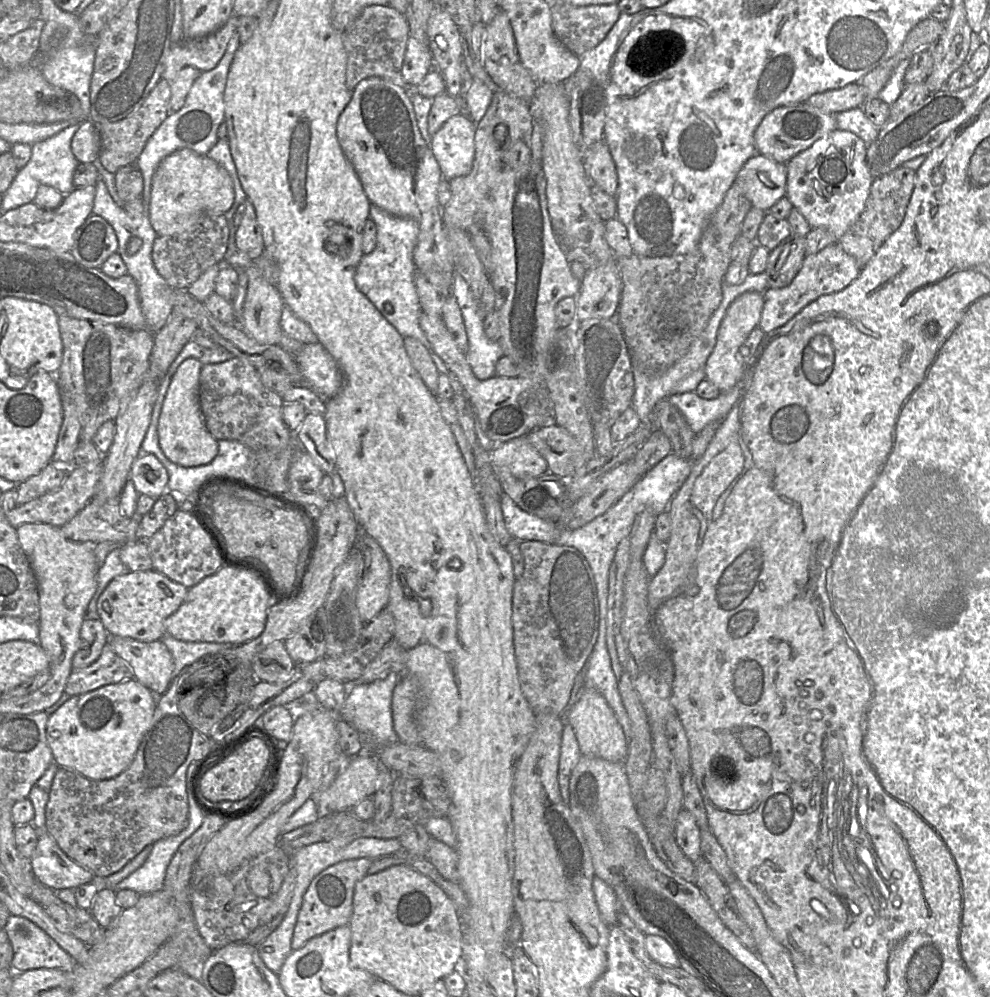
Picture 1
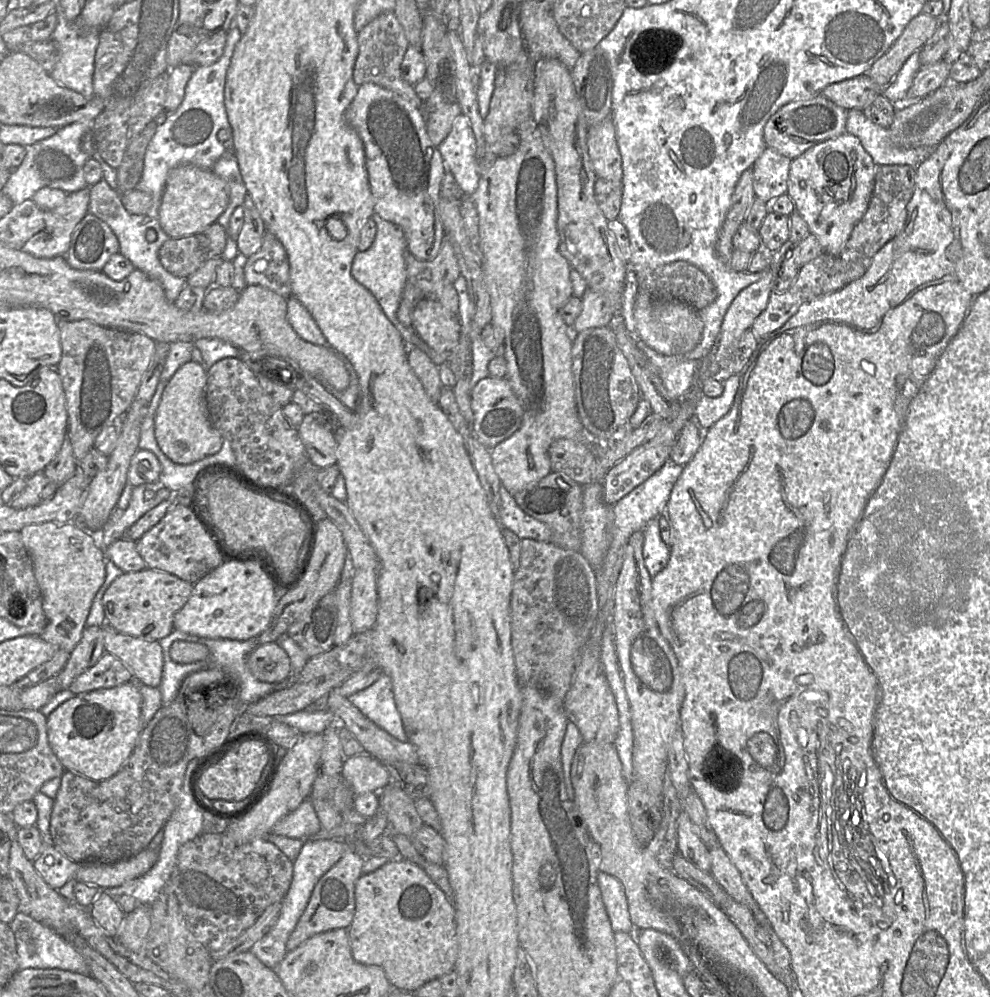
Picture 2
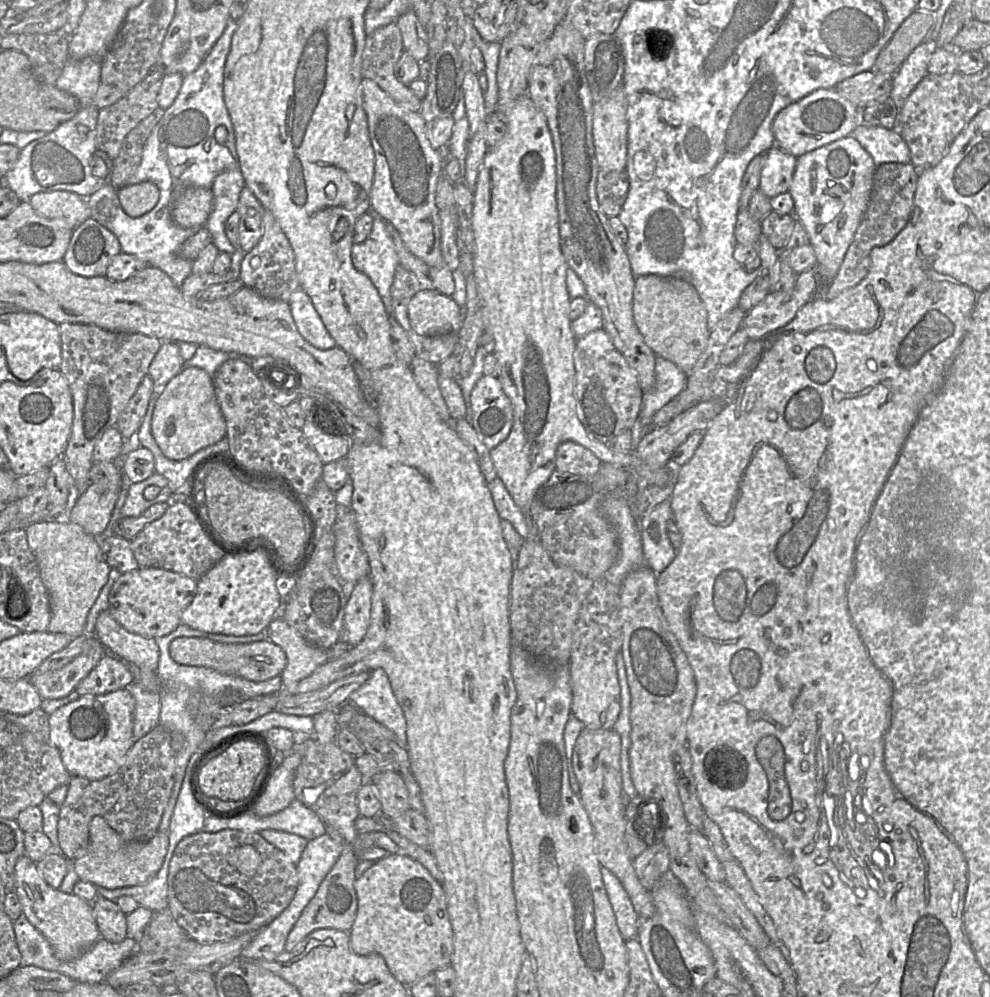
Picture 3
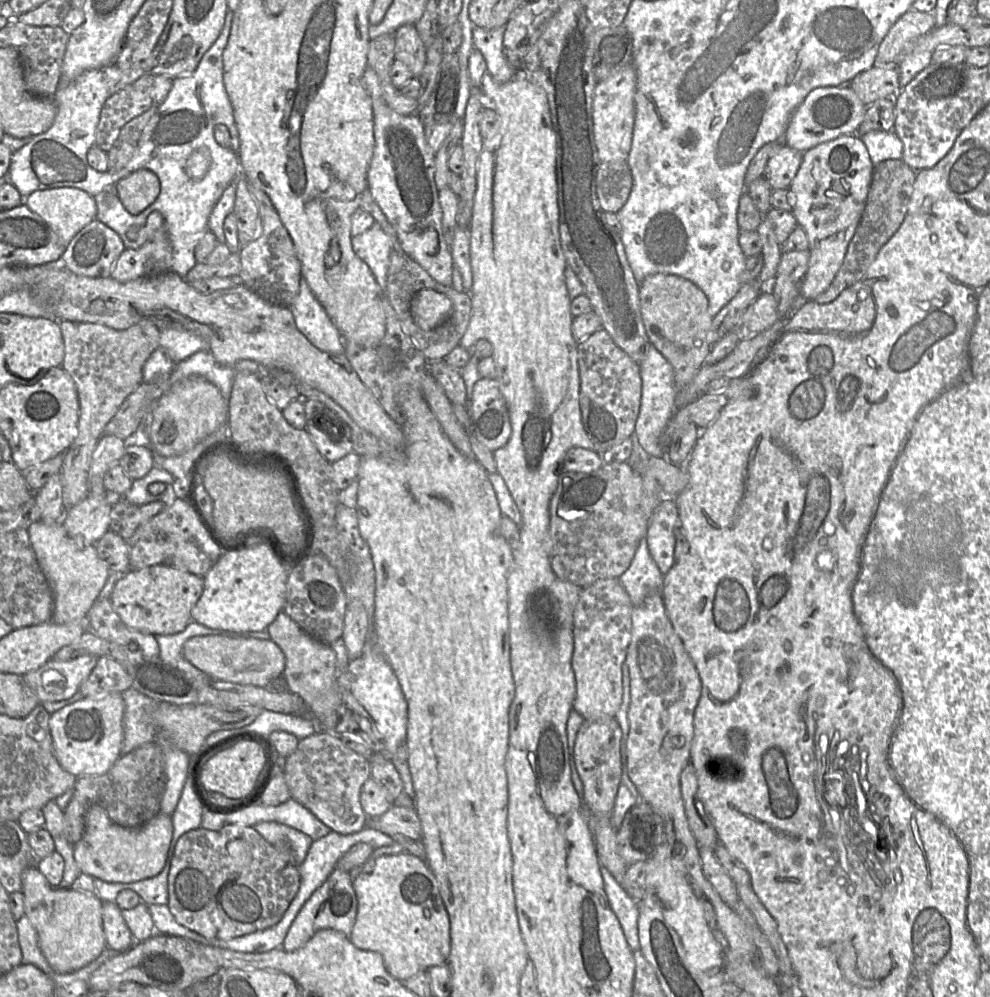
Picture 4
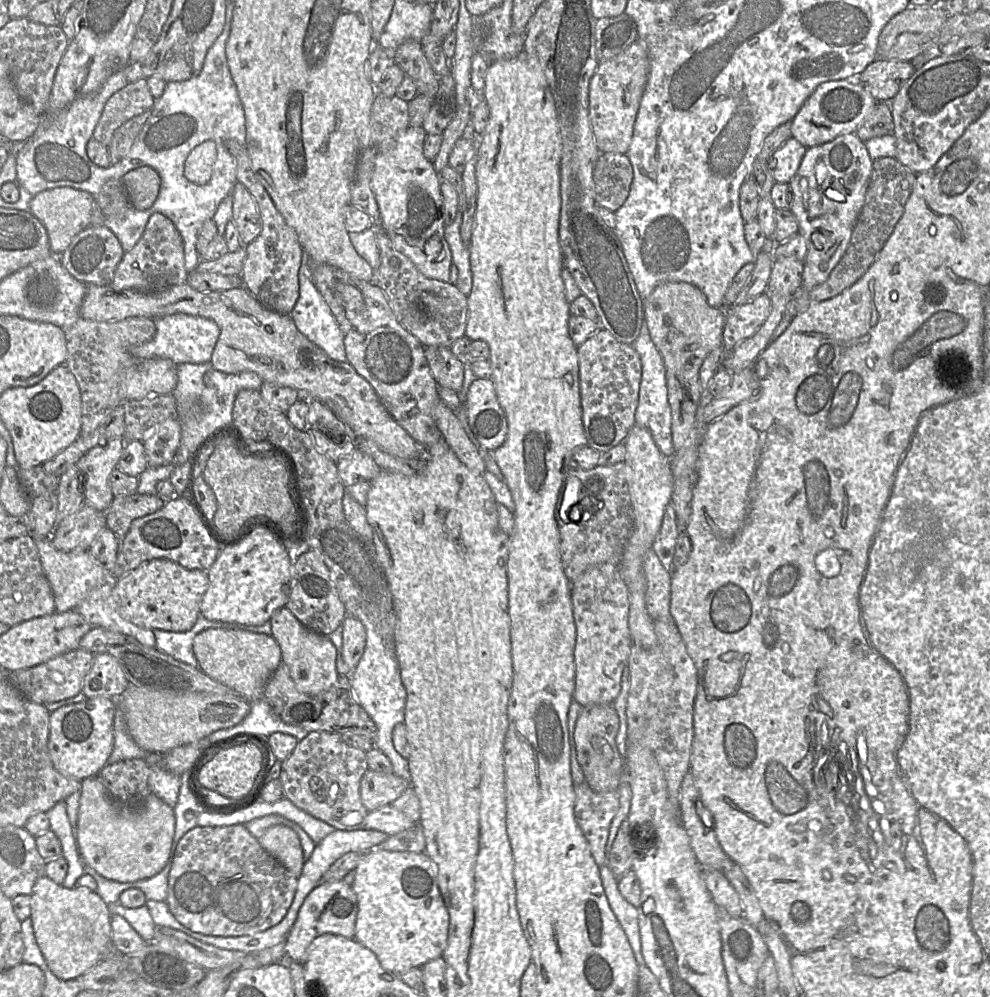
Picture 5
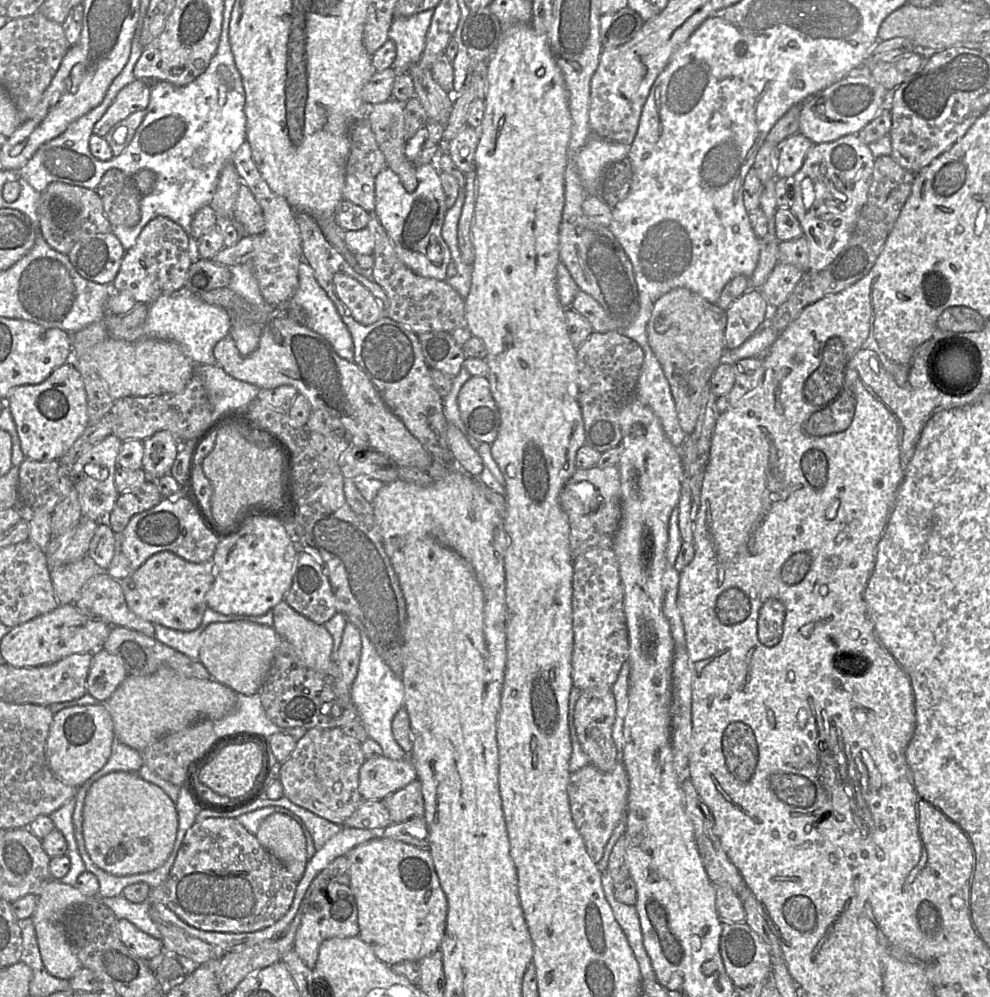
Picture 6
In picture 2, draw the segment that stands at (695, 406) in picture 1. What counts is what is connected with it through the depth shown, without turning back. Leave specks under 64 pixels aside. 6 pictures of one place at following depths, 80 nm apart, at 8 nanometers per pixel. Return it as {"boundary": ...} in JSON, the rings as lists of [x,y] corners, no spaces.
{"boundary":[[[732,375],[721,380],[724,381],[722,394],[718,397],[702,395],[696,405],[694,419],[703,431],[729,412],[739,389],[740,375]]]}

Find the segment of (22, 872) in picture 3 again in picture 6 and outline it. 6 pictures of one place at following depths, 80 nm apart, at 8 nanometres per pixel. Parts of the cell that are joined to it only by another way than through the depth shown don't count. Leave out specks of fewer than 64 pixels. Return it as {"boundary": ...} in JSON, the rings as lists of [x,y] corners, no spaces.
{"boundary":[[[49,879],[44,883],[41,893],[37,896],[36,907],[31,919],[34,925],[42,963],[46,970],[56,978],[69,980],[82,968],[64,930],[63,918],[69,911],[88,903],[93,898],[97,897],[87,897],[75,888],[75,886],[64,884],[55,879]]]}

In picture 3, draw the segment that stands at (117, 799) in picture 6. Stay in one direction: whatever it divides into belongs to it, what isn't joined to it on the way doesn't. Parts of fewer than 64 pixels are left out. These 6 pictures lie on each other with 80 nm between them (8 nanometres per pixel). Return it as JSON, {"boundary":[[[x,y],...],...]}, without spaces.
{"boundary":[[[94,816],[89,824],[89,843],[85,853],[76,858],[74,869],[80,880],[90,882],[96,887],[106,889],[116,889],[140,885],[151,879],[160,870],[168,848],[167,832],[157,831],[155,835],[144,842],[125,841],[115,830],[113,830],[106,820],[101,816]]]}

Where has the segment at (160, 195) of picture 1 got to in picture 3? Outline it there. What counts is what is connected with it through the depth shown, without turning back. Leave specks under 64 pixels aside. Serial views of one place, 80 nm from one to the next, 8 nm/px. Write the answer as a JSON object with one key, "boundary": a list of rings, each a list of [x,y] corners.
{"boundary":[[[189,187],[175,199],[171,207],[171,216],[180,227],[199,229],[205,226],[212,207],[211,188]]]}

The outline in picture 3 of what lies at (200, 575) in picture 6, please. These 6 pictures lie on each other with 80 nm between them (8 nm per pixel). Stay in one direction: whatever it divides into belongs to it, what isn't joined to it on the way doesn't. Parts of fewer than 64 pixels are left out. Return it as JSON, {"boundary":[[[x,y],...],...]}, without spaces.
{"boundary":[[[160,568],[123,573],[109,593],[109,612],[128,632],[146,638],[167,636],[182,623],[182,614],[197,593],[197,580]]]}

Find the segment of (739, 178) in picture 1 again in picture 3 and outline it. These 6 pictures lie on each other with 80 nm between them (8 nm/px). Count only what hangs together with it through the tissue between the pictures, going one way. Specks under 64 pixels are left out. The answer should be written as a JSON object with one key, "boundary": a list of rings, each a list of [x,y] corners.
{"boundary":[[[775,145],[766,151],[766,161],[760,175],[758,189],[769,198],[790,188],[797,157]]]}

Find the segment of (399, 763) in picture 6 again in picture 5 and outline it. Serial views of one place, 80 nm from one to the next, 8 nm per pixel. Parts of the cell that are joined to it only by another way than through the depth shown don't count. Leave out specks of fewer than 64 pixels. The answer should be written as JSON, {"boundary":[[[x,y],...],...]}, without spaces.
{"boundary":[[[367,769],[360,781],[360,799],[367,811],[391,804],[410,786],[394,773],[386,774]]]}

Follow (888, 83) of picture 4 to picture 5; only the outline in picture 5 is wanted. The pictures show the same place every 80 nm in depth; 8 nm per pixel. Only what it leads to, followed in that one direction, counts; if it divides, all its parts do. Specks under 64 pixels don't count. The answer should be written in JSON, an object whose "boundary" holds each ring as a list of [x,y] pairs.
{"boundary":[[[878,58],[858,76],[877,102],[890,102],[916,69],[911,61]]]}

